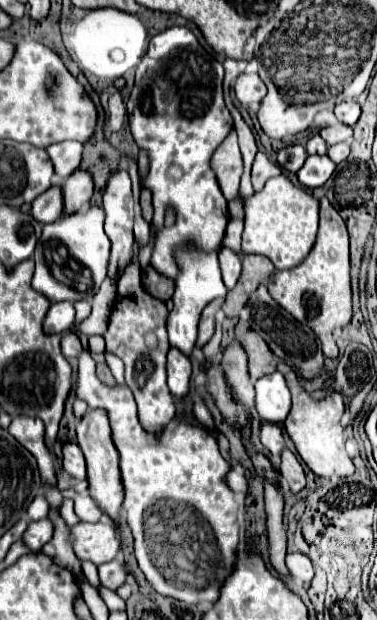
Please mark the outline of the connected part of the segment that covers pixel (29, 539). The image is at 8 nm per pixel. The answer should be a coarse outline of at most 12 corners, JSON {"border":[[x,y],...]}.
{"border":[[49,519],[33,521],[23,533],[23,543],[31,551],[51,539]]}

